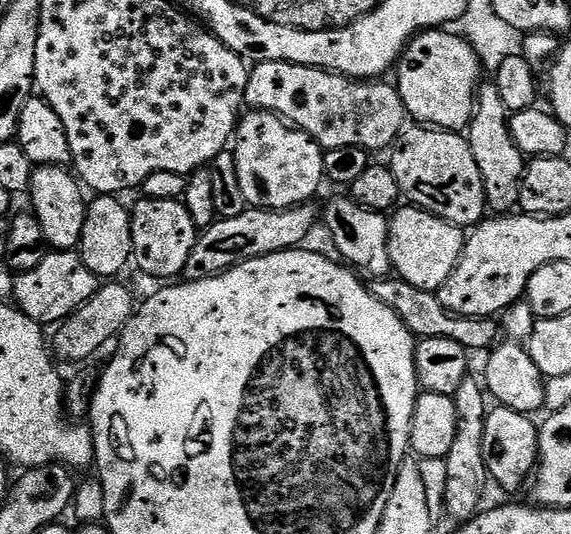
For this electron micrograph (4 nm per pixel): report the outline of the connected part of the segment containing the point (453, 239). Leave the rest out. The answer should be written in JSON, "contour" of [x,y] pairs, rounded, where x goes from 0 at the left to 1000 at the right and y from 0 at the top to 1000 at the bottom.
{"contour":[[[702,384],[681,410],[681,472],[688,507],[720,534],[760,549],[790,519],[814,464],[818,440],[809,427],[743,395],[737,388]]]}

